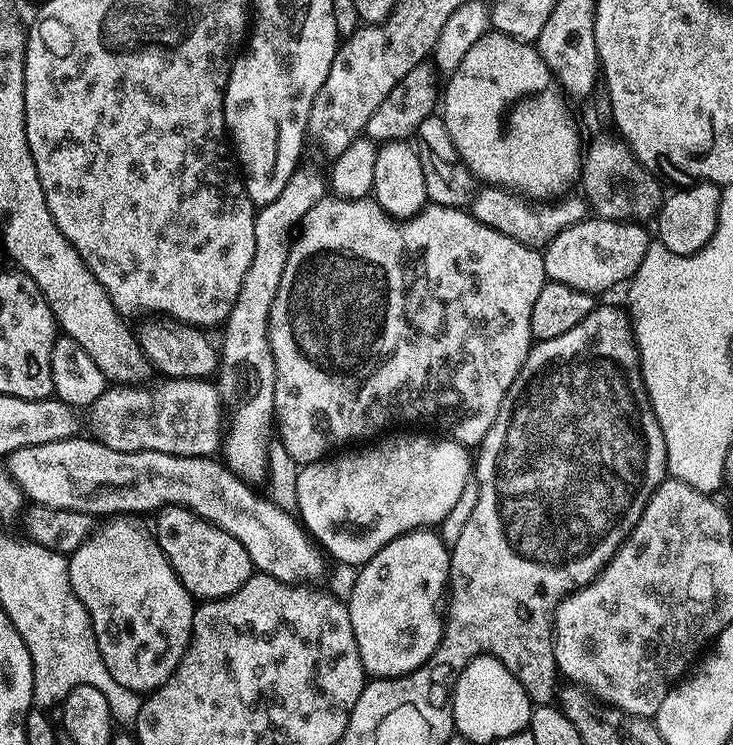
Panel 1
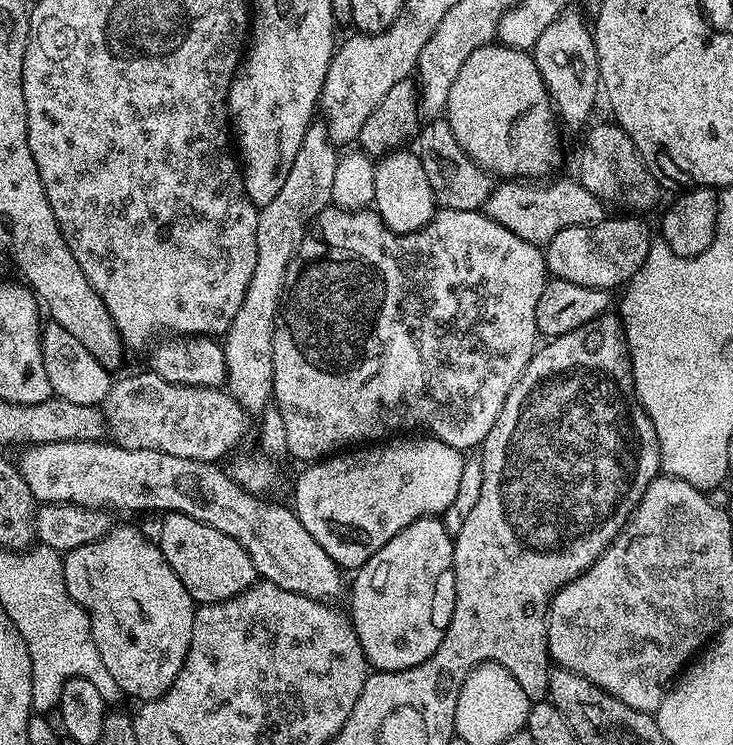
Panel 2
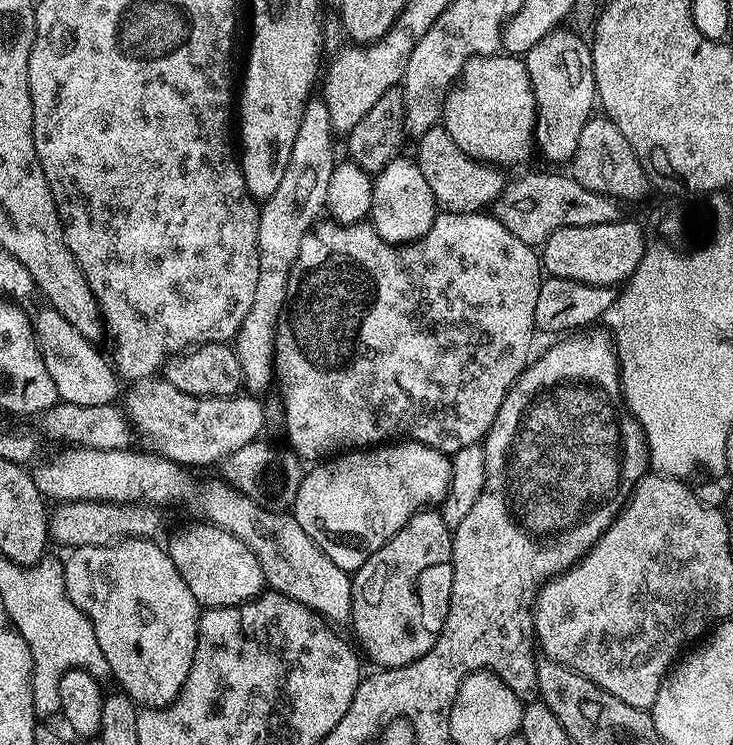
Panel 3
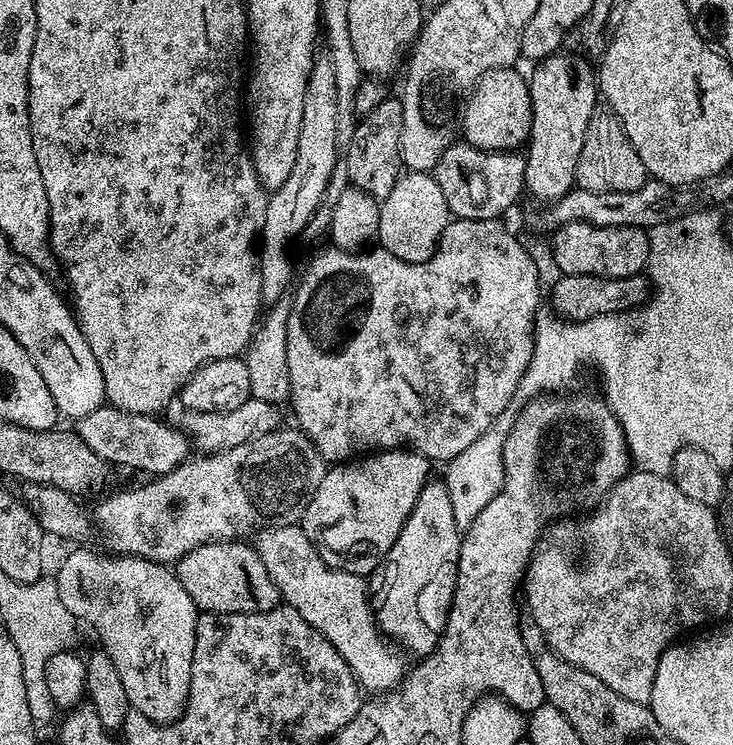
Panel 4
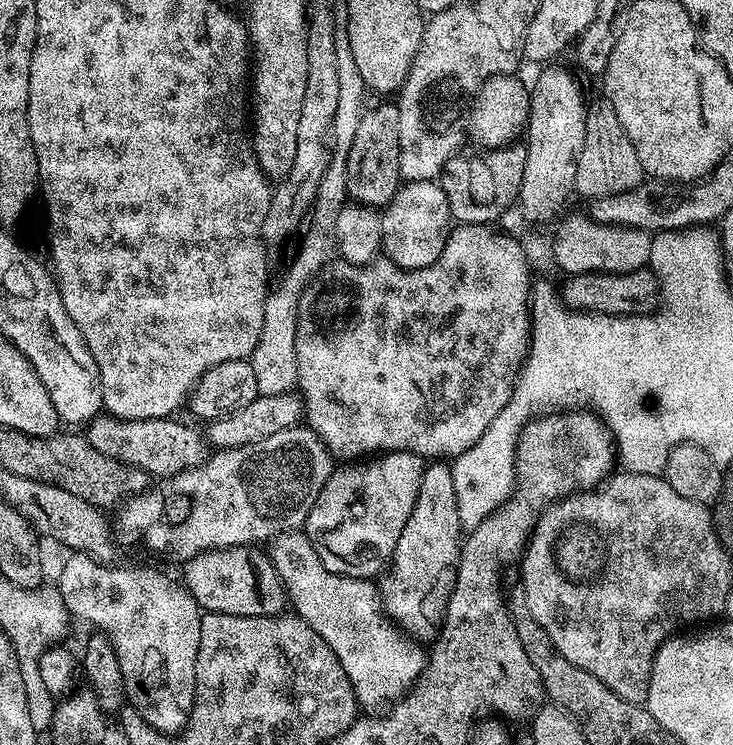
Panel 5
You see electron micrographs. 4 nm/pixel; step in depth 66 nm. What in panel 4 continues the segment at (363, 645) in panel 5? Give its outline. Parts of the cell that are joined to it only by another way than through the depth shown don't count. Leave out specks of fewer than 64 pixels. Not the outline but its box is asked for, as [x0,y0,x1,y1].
[254,522,406,694]

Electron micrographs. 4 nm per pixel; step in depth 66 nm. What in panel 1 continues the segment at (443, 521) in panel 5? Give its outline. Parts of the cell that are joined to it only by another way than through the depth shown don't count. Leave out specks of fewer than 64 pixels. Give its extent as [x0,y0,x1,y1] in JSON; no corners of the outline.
[346,530,452,678]

